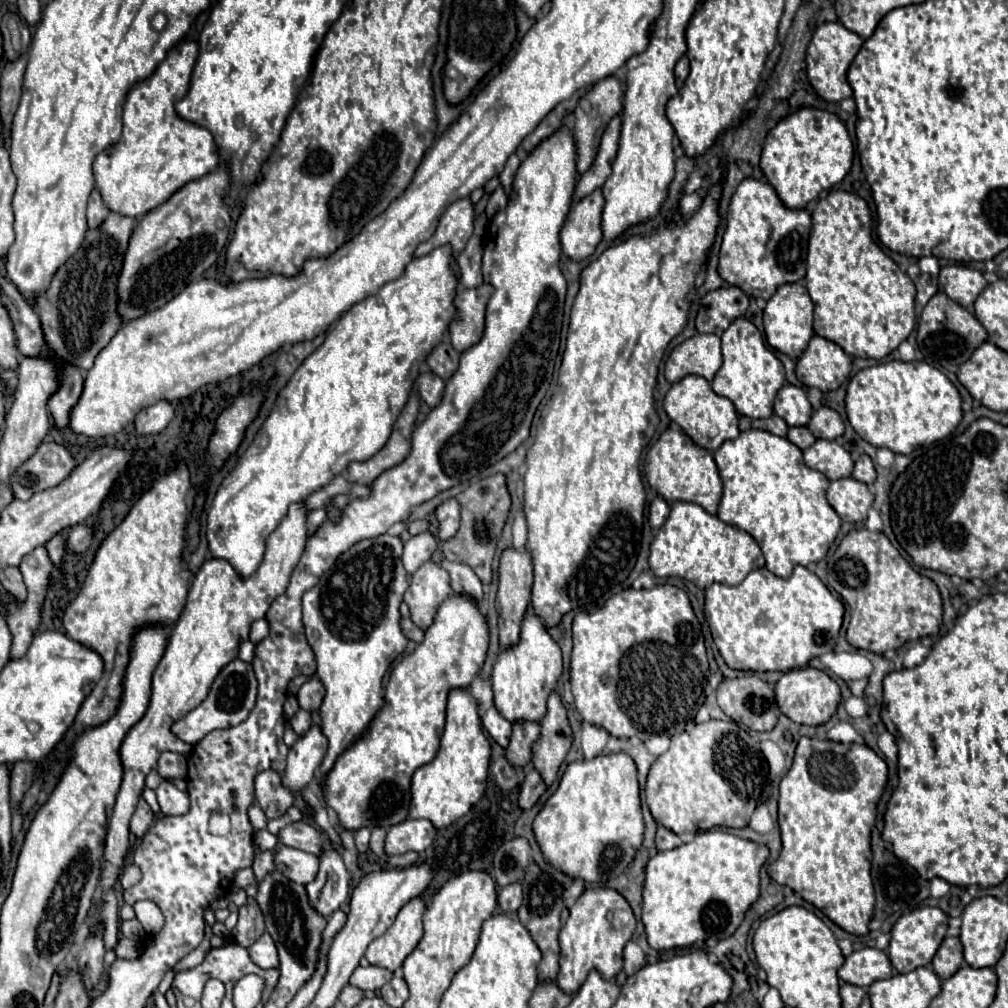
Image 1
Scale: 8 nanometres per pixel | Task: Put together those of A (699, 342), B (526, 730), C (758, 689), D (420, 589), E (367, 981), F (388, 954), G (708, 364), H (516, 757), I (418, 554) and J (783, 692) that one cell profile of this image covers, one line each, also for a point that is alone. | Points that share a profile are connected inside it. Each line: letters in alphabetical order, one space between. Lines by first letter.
A G
B H
C
D
E
F
I
J

